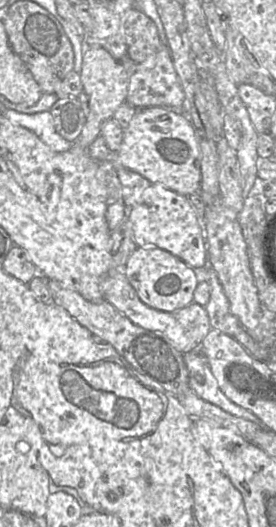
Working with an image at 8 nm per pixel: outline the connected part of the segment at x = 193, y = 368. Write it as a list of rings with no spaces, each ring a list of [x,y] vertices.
[[[193,350],[183,354],[183,359],[188,371],[188,384],[191,392],[233,416],[242,419],[250,417],[250,414],[252,414],[250,411],[233,403],[220,390],[200,350]]]

